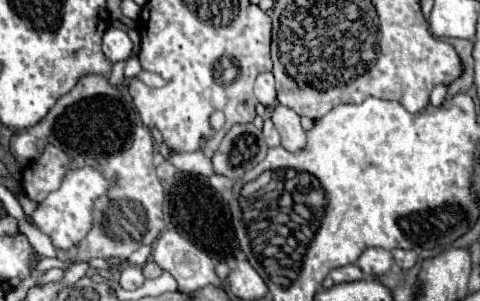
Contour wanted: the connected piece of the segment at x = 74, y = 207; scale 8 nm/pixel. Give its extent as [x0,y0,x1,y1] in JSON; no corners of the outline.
[32,166,110,250]

